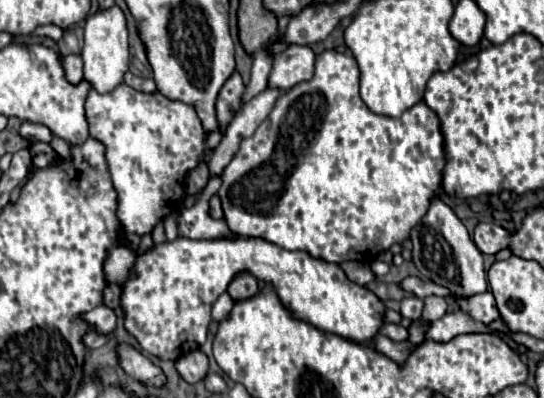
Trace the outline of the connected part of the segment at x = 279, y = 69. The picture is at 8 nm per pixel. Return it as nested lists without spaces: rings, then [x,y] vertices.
[[[289,45],[285,51],[277,53],[269,73],[269,89],[289,91],[301,81],[313,77],[315,53],[305,45]]]

